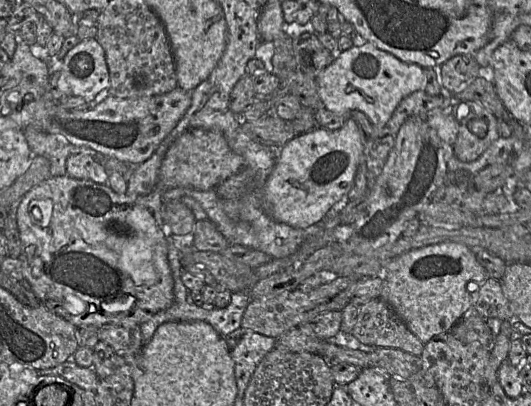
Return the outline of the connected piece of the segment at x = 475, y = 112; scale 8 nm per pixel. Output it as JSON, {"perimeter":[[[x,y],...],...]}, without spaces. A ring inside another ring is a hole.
{"perimeter":[[[462,101],[456,107],[455,118],[460,127],[454,154],[462,162],[476,160],[500,137],[499,120],[478,102]]]}

